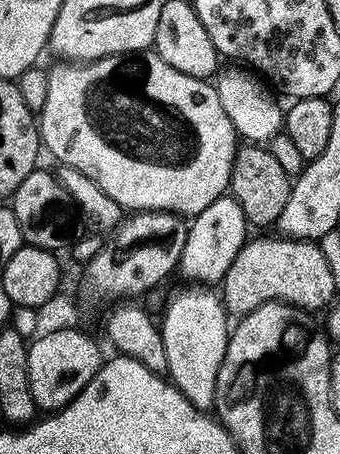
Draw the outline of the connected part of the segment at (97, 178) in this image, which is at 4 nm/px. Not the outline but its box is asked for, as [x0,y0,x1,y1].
[37,54,237,218]

